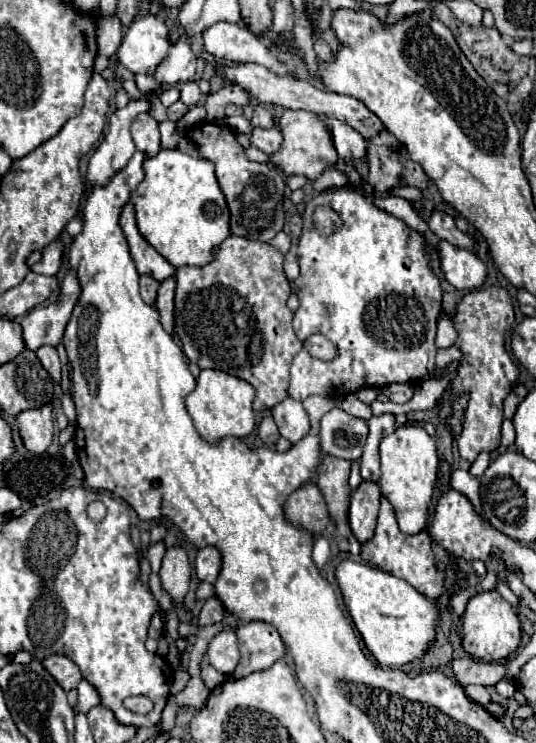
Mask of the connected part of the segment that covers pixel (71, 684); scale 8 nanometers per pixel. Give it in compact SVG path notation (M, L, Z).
M47 656L43 660L43 666L49 670L49 674L59 682L59 686L63 686L65 692L69 692L71 688L75 688L81 682L81 670L77 668L75 662L71 662L67 656Z

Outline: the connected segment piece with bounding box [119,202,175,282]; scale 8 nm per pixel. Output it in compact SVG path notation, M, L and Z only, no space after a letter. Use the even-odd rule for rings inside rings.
M127 202L123 206L121 216L119 216L119 224L121 224L121 230L123 230L125 238L127 238L129 252L131 252L131 258L133 258L139 274L149 274L159 282L163 278L169 278L169 276L175 274L175 268L137 230L133 202Z

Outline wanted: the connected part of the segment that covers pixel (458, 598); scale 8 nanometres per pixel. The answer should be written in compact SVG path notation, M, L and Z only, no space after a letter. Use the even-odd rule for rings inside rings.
M467 588L458 595L455 595L452 598L450 598L448 607L451 608L452 606L452 609L458 615L462 615L465 611L465 607L467 605L467 602L469 601L469 598L473 597L475 594L476 591L474 588Z

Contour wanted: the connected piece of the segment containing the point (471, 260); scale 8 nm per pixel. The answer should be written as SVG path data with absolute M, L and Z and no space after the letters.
M439 240L437 252L443 276L451 286L459 290L475 290L483 286L487 270L485 264L473 252L457 248L447 240Z

